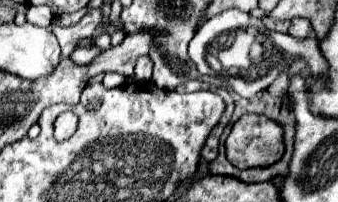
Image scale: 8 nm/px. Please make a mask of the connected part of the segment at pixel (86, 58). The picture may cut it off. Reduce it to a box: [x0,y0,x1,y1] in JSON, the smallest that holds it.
[70,47,102,65]

